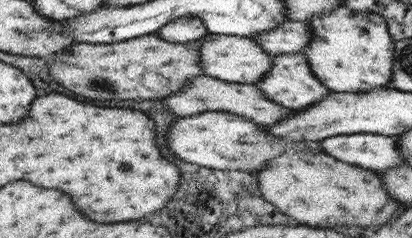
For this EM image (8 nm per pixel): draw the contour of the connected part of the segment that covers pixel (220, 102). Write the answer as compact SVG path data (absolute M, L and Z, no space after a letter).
M205 74L188 80L180 88L180 91L166 96L164 98L164 107L179 117L198 115L206 111L228 112L238 114L240 117L245 117L262 126L274 124L278 120L286 118L286 116L294 116L298 112L298 110L288 109L288 107L282 107L282 105L270 101L266 97L266 93L260 91L260 87L257 84L228 83L208 77Z

